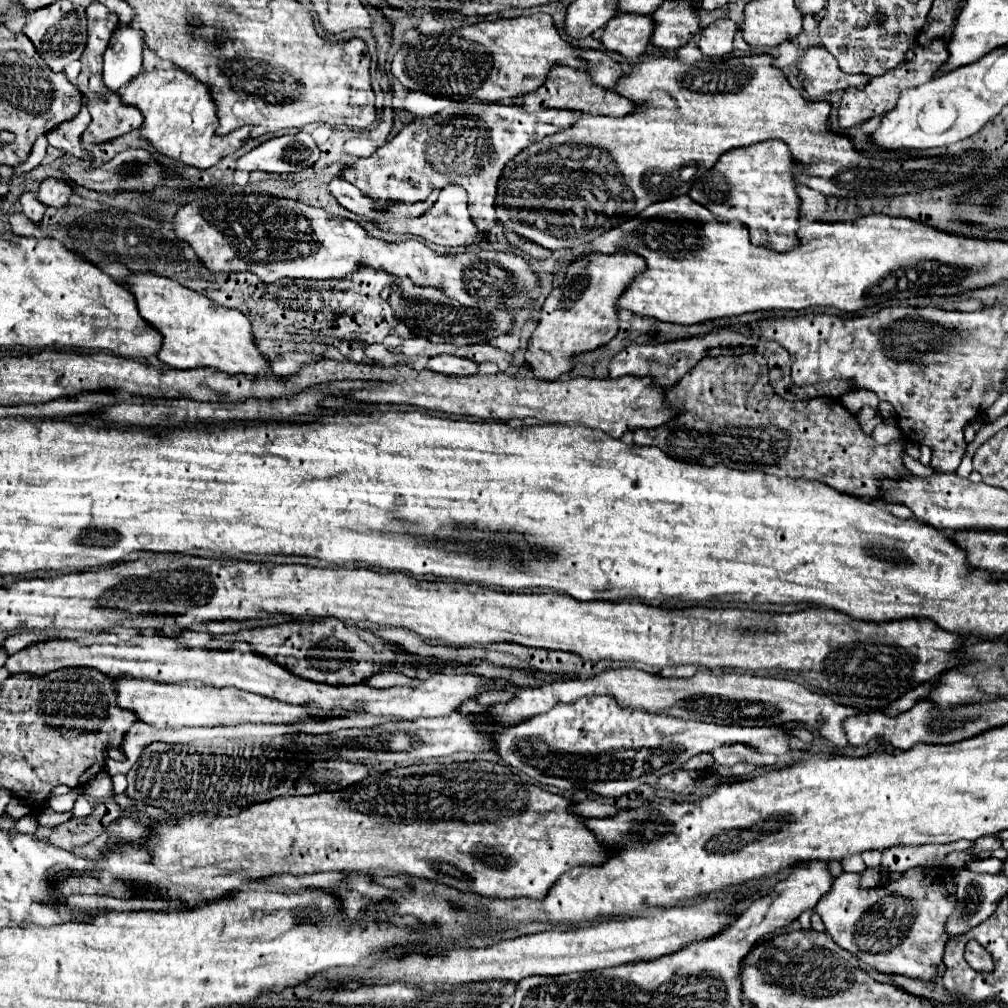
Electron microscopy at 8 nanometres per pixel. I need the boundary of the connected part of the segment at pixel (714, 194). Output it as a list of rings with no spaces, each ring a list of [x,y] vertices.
[[[765,140],[723,154],[707,174],[695,180],[689,196],[719,218],[735,218],[745,224],[753,244],[773,250],[795,250],[795,244],[799,244],[795,228],[799,226],[801,212],[801,198],[797,194],[799,170],[801,164],[793,160],[783,140]]]

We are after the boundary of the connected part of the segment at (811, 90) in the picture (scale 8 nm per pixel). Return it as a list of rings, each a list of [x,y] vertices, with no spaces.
[[[817,46],[809,48],[801,60],[799,70],[804,76],[803,88],[811,100],[821,100],[822,97],[833,90],[845,90],[849,86],[863,88],[869,82],[867,74],[845,74],[831,54]]]

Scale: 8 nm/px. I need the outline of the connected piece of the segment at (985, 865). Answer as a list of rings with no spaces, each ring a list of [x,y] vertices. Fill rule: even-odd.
[[[991,858],[991,860],[981,860],[981,862],[975,862],[975,864],[971,864],[969,868],[971,868],[973,872],[999,872],[999,870],[1003,870],[1001,866],[1003,866],[1003,862],[1001,862],[1001,860]]]

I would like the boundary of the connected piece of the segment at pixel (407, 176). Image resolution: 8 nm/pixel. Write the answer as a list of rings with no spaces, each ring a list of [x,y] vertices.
[[[483,108],[481,116],[471,116],[467,126],[461,128],[437,122],[409,124],[369,158],[357,160],[349,166],[343,172],[343,178],[379,202],[419,202],[427,200],[435,188],[459,184],[469,194],[473,222],[481,228],[491,228],[495,224],[497,184],[503,168],[523,148],[541,140],[541,136],[537,136],[537,128],[541,128],[541,124],[521,118],[521,114],[505,114],[505,108],[495,108],[491,114]]]

